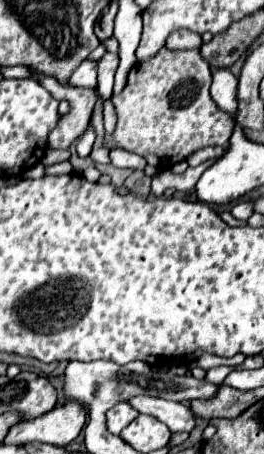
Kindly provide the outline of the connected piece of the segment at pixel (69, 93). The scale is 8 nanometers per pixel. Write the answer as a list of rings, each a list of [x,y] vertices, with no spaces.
[[[46,76],[40,80],[42,86],[56,98],[56,100],[66,100],[70,104],[68,114],[58,120],[58,128],[50,132],[48,146],[50,148],[68,148],[88,126],[92,118],[92,110],[96,104],[96,88],[66,88],[64,84],[58,84],[54,78]]]

